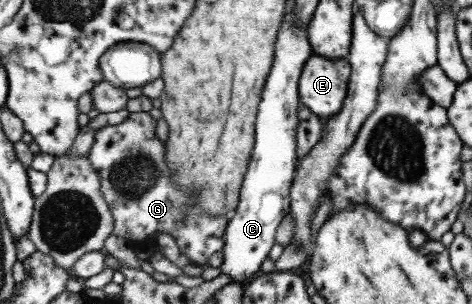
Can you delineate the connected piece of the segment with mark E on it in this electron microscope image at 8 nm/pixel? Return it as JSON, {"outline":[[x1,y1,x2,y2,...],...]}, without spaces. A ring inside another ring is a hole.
{"outline":[[314,53,299,80,303,104,320,117,328,120,334,117,346,100,350,70,346,59,330,59]]}

